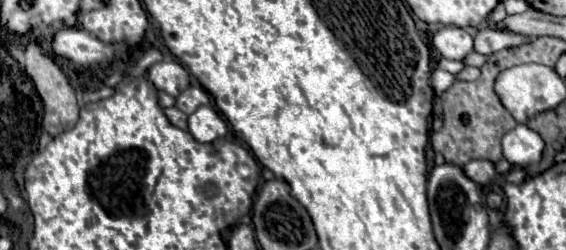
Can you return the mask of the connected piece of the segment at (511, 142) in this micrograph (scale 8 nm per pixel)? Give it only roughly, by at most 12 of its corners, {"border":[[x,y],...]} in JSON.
{"border":[[518,123],[502,139],[516,167],[540,163],[544,139]]}

